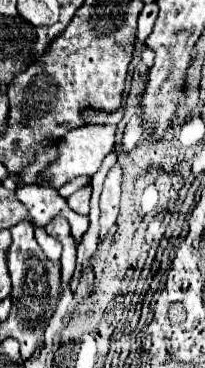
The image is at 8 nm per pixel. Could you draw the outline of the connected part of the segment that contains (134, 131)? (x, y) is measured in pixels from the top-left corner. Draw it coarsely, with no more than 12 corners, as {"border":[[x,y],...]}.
{"border":[[138,116],[128,122],[122,152],[128,152],[136,146],[142,134]]}

